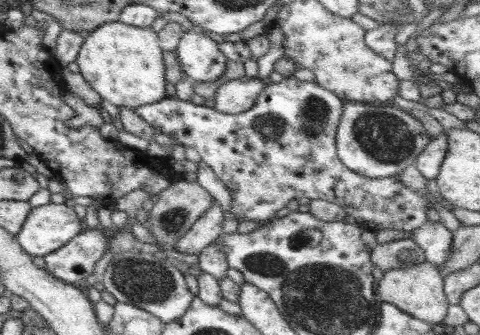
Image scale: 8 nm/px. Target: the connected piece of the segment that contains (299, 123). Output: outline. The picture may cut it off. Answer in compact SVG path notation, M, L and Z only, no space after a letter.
M286 77L281 82L266 82L265 87L263 88L260 95L257 97L256 103L246 110L239 114L221 114L220 112L216 113L213 108L207 108L206 106L196 106L191 101L178 100L171 97L165 97L159 102L140 106L133 109L134 114L140 116L140 118L146 120L152 128L160 130L162 134L168 134L171 136L176 143L179 143L182 146L190 146L190 148L195 148L198 151L202 158L202 162L206 162L210 168L214 171L214 174L220 178L222 184L228 188L230 192L230 210L234 214L236 219L240 220L252 220L256 224L265 225L268 222L276 218L276 212L282 210L290 200L297 198L306 197L309 199L322 199L327 200L328 202L336 203L344 209L352 218L356 219L356 224L362 227L364 230L370 231L379 231L382 229L392 228L394 230L402 230L404 232L411 232L420 228L422 224L426 224L428 221L428 210L436 210L436 206L430 203L430 200L426 195L421 194L420 192L414 191L412 188L406 187L402 181L399 180L397 176L394 177L382 177L382 178L370 178L367 176L362 176L354 171L351 171L349 168L346 168L346 165L338 158L337 148L336 148L336 133L338 128L338 123L340 122L340 117L343 112L344 100L340 99L338 96L334 95L334 92L331 92L329 89L322 87L316 81L308 82L298 80L295 77Z

